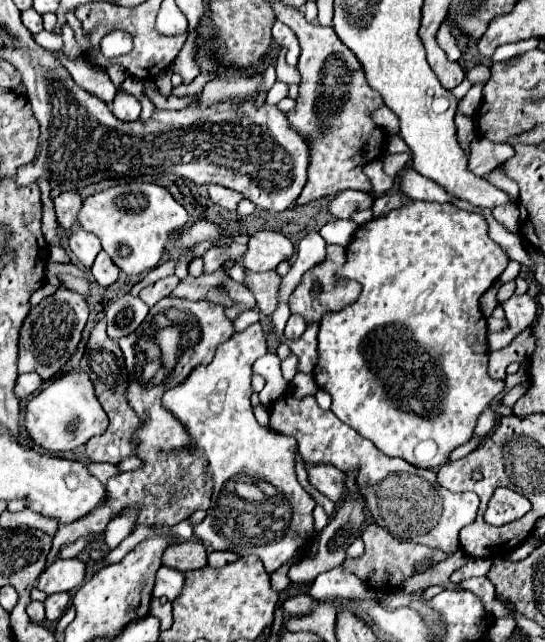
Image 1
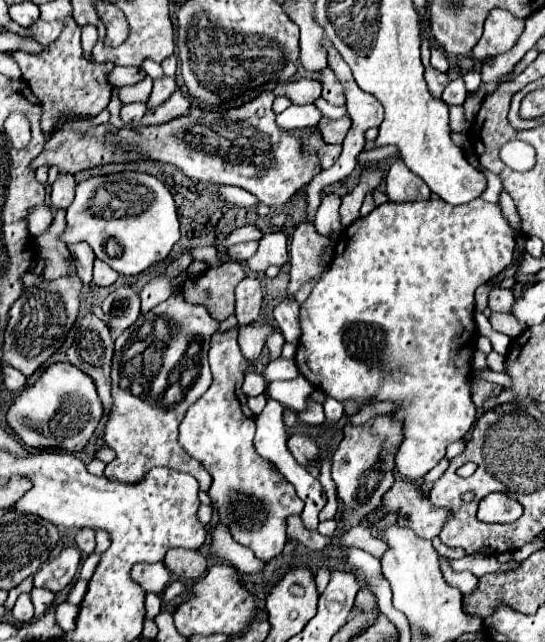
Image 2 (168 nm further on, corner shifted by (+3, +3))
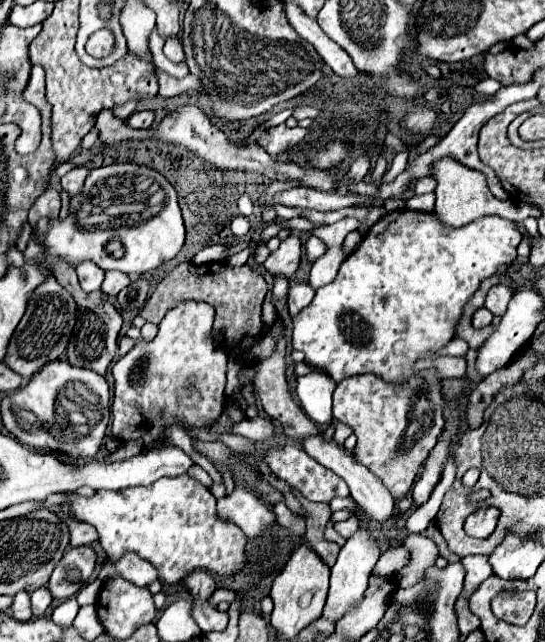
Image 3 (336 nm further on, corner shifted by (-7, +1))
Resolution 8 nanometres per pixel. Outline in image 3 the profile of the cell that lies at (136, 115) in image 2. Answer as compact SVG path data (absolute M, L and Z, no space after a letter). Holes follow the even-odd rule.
M136 111L130 115L130 119L126 121L130 127L134 129L148 129L154 123L154 111Z

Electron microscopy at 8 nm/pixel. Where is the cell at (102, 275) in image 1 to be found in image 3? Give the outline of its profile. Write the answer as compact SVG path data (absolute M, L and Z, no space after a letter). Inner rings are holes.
M106 271L106 279L102 283L102 291L106 295L118 295L126 285L130 283L126 273L118 273L118 271Z

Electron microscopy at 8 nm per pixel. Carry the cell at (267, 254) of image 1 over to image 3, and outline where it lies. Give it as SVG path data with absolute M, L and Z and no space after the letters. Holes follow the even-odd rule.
M290 235L286 237L276 251L270 253L270 257L264 261L264 267L272 275L284 275L292 277L294 271L300 265L300 239Z

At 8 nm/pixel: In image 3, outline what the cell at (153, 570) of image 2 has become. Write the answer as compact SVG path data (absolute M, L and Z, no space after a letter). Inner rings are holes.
M126 553L122 559L118 561L108 561L102 571L100 571L100 579L106 581L108 577L112 577L114 573L122 575L124 579L144 587L144 585L150 585L152 581L158 579L158 569L154 565L150 565L148 561L140 559L136 553Z

